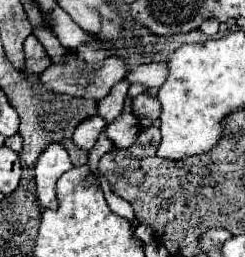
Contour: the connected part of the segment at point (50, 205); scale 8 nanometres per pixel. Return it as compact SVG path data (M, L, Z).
M53 143L51 147L47 147L43 151L43 155L39 157L37 161L37 167L35 167L35 183L37 183L37 197L39 197L39 203L41 207L47 207L47 209L57 209L57 195L55 195L55 183L57 179L69 171L73 165L71 165L71 159L65 151L63 145L57 145Z

